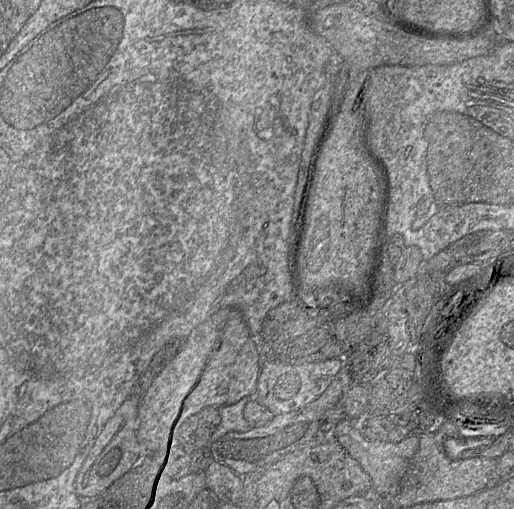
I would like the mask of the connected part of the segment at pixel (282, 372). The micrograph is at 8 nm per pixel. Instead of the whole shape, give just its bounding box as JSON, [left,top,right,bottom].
[254,358,343,416]

